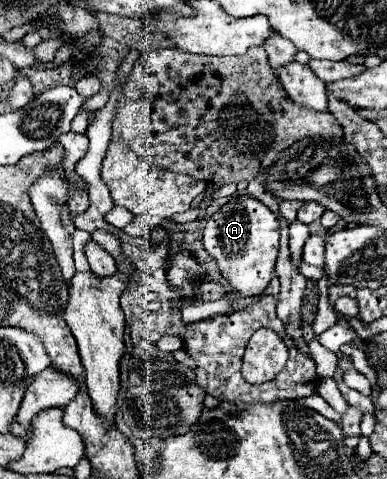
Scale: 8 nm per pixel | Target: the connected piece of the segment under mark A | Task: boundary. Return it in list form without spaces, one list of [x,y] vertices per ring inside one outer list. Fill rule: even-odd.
[[[250,196],[230,198],[222,204],[206,222],[204,228],[204,248],[218,260],[218,270],[230,280],[230,286],[240,292],[240,296],[262,294],[268,286],[276,256],[278,256],[278,220],[260,202]]]

